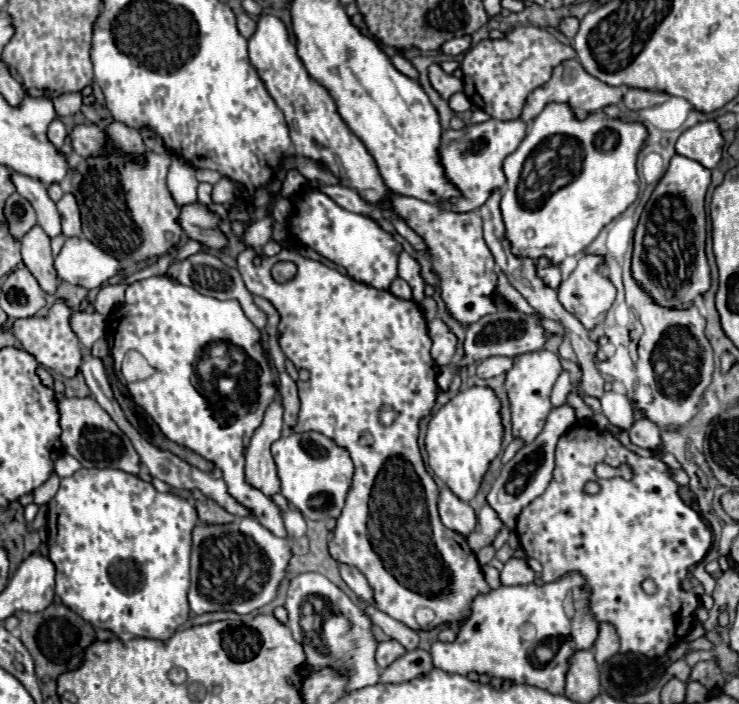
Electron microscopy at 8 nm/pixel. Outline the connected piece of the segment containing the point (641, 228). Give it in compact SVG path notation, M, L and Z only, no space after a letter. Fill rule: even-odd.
M676 154L640 216L634 234L632 276L648 292L648 296L664 308L690 308L694 298L710 288L710 266L704 252L704 196L708 186L710 170L686 156ZM660 256L664 256L664 262Z

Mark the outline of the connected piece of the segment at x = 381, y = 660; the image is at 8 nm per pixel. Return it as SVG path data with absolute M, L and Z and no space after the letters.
M388 640L388 642L380 642L378 650L376 650L376 664L380 668L386 668L388 664L392 664L396 658L400 658L406 652L406 648L396 642L396 640Z

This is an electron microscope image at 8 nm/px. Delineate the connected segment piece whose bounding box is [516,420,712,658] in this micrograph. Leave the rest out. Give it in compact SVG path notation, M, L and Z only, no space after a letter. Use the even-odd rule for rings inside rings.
M592 420L576 422L568 428L568 432L564 432L564 436L560 436L560 444L556 444L556 472L552 472L552 484L548 484L546 492L520 512L516 534L524 552L542 564L544 582L554 582L568 572L582 572L586 576L592 592L592 614L598 622L610 622L616 626L622 646L620 652L644 654L648 658L662 656L692 628L694 612L700 602L696 594L684 592L680 582L688 576L690 566L696 566L706 556L712 544L712 532L700 514L680 500L678 484L670 478L668 466L660 462L660 458L644 458L634 454L624 448L614 434L596 428ZM598 462L610 466L620 466L626 462L634 468L634 478L630 482L622 478L602 480L594 474ZM590 480L600 484L598 494L584 492L584 484ZM646 578L652 578L658 586L654 596L648 596L642 590L642 582Z

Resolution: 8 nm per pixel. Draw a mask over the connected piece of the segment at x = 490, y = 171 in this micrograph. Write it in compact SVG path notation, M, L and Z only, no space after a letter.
M520 118L516 120L486 120L482 124L468 124L464 130L444 130L442 132L442 144L440 144L440 156L442 166L446 170L446 176L460 188L462 196L452 198L452 210L456 212L470 212L480 208L490 192L494 188L502 188L506 184L506 176L502 172L502 162L508 154L512 154L522 138L526 136L528 124L524 124Z

